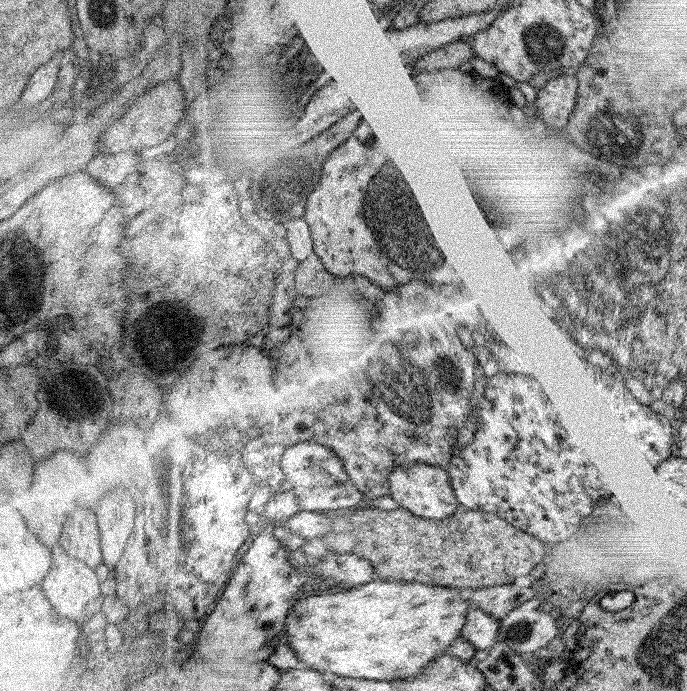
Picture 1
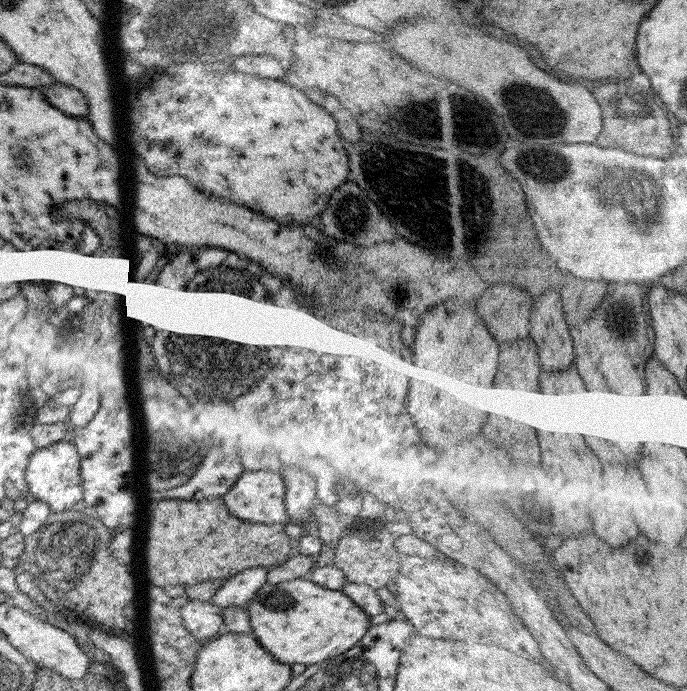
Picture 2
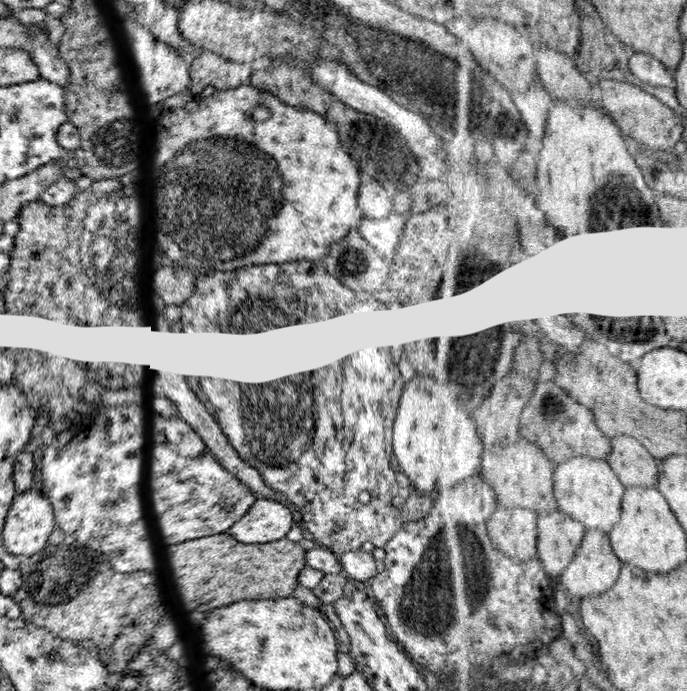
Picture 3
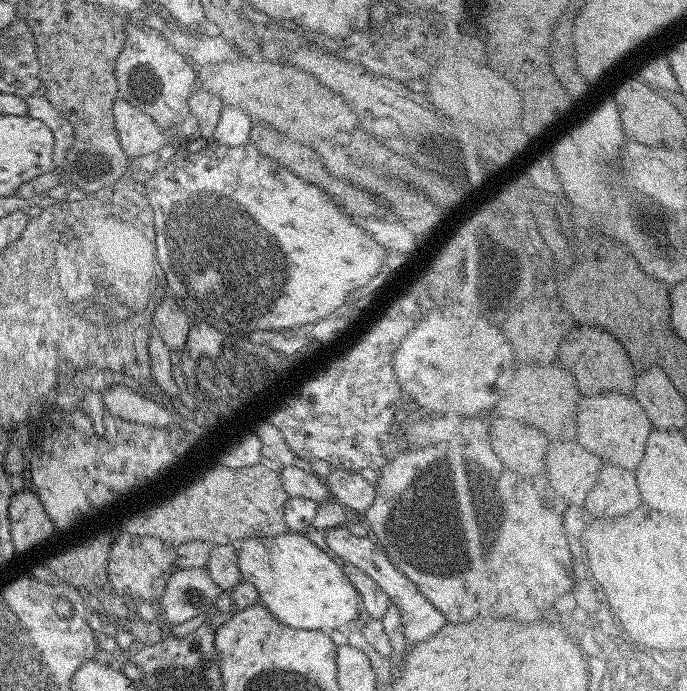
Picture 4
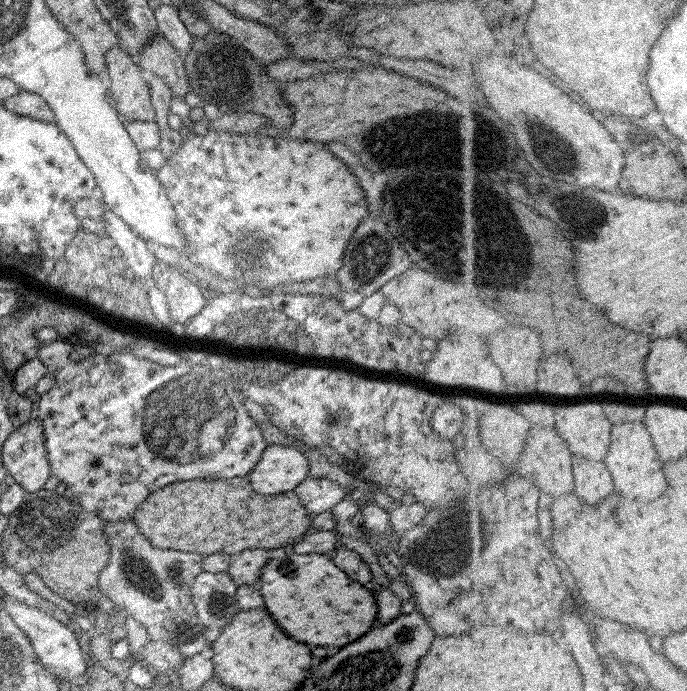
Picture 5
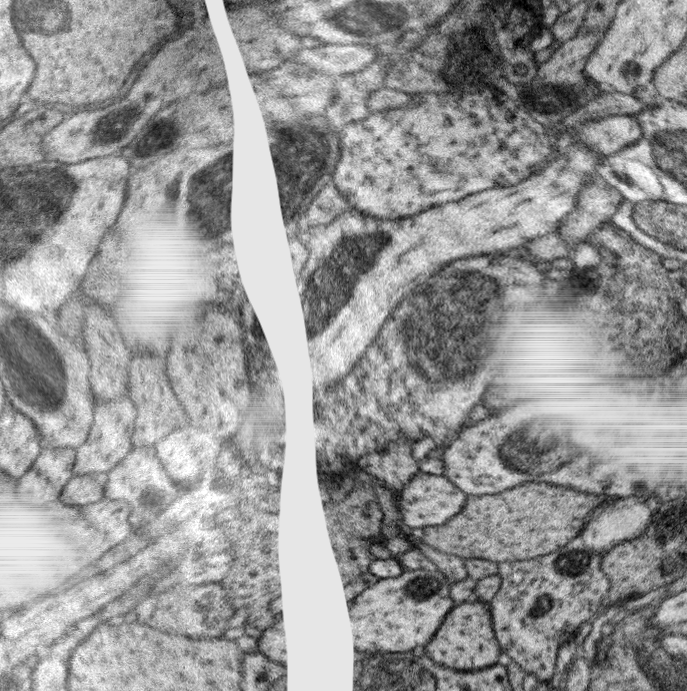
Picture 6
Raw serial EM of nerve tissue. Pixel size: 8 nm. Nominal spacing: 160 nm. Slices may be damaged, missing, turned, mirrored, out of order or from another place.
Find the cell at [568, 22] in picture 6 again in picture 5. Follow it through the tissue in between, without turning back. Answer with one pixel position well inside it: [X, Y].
[160, 58]

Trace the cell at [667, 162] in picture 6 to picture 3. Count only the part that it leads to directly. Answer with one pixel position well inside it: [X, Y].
[27, 112]

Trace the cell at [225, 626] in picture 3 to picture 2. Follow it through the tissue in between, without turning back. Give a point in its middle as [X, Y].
[306, 627]

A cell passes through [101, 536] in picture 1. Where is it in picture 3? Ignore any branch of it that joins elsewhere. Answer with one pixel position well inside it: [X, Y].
[516, 531]

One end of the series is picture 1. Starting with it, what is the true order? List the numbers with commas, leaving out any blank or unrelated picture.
1, 3, 4, 5, 2, 6

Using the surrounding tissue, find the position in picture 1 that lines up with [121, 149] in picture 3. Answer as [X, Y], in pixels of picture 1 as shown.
[617, 140]

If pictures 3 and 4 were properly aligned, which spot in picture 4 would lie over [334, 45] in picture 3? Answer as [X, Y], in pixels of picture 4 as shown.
[331, 113]

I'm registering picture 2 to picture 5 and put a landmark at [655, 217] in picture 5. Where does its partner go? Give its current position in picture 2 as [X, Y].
[628, 169]

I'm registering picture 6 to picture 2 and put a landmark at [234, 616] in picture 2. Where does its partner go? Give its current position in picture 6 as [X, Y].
[466, 593]

